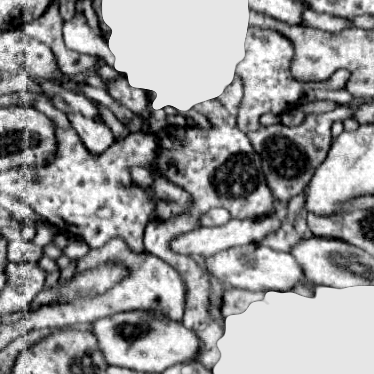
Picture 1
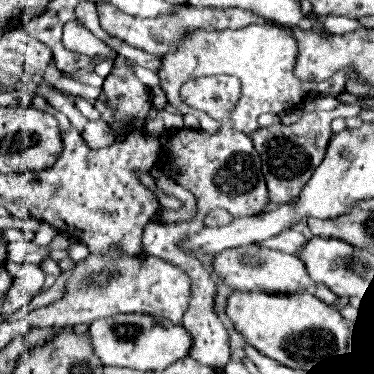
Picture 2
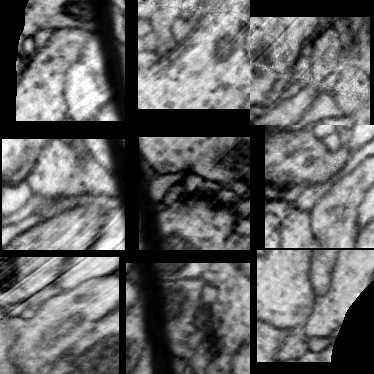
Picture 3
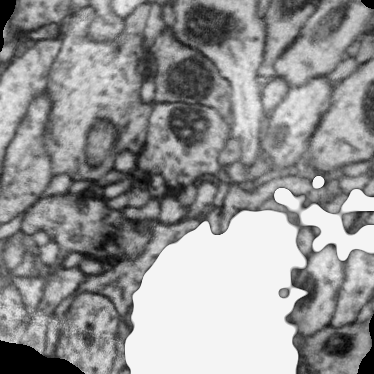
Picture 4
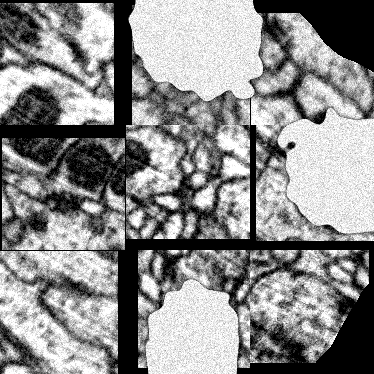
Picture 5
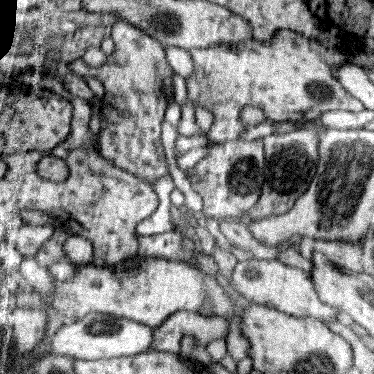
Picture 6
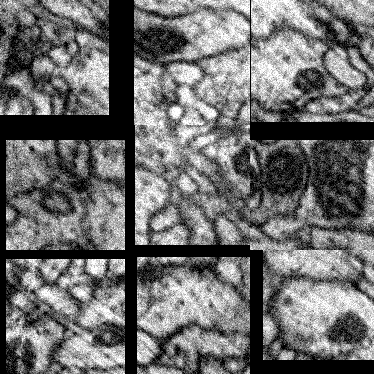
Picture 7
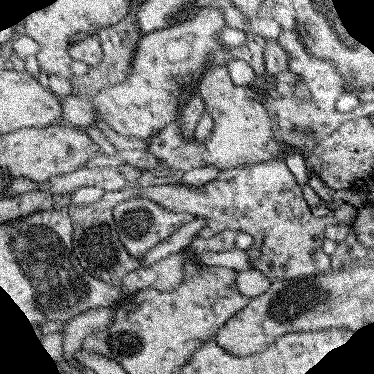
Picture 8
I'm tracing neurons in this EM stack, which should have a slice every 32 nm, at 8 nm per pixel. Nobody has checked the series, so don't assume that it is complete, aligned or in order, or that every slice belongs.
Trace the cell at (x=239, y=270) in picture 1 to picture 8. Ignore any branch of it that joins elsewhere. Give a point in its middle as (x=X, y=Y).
(x=42, y=153)

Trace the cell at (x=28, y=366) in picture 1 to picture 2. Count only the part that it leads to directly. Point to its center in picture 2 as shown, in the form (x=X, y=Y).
(x=66, y=371)

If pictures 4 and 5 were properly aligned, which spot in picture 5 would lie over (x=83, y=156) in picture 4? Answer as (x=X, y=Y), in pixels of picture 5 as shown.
(x=113, y=265)

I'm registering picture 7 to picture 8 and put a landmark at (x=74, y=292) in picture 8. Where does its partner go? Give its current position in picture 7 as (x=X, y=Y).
(x=327, y=148)

